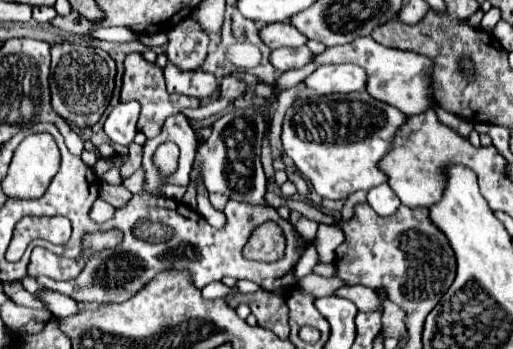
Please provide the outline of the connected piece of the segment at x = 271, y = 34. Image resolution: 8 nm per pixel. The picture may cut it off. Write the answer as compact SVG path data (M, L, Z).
M290 22L266 24L260 28L260 36L266 42L266 46L270 48L282 48L282 46L298 48L308 42L308 38L298 28L294 28Z

